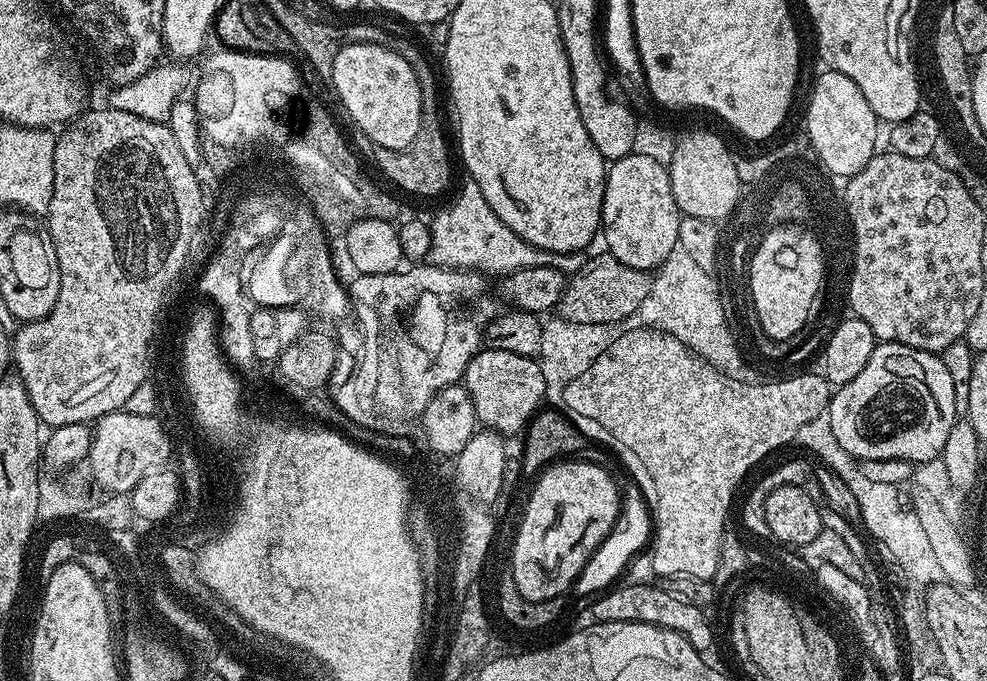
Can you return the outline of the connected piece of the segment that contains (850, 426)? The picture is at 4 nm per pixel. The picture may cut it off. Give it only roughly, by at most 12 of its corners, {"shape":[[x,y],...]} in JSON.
{"shape":[[877,343],[831,393],[857,461],[939,457],[958,419],[939,355]]}

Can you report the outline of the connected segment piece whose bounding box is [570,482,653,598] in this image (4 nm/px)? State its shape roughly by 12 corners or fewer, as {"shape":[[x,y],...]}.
{"shape":[[639,484],[623,489],[612,532],[580,572],[570,594],[609,589],[652,536]]}

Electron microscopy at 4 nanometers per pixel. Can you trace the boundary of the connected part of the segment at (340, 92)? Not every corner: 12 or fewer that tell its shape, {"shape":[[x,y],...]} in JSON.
{"shape":[[346,45],[330,84],[377,149],[412,145],[422,90],[406,58]]}

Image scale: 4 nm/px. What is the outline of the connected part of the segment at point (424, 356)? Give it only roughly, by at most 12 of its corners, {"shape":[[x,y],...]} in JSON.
{"shape":[[485,273],[357,275],[384,324],[380,404],[424,412],[498,314]]}

